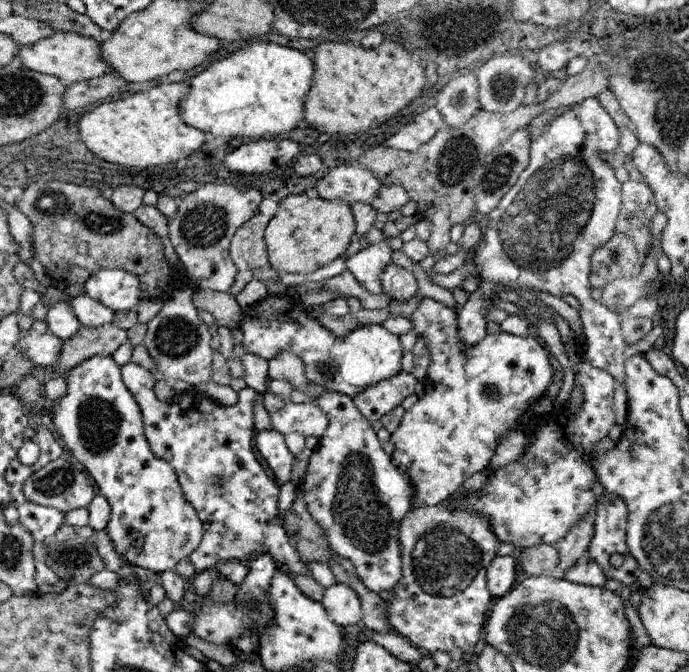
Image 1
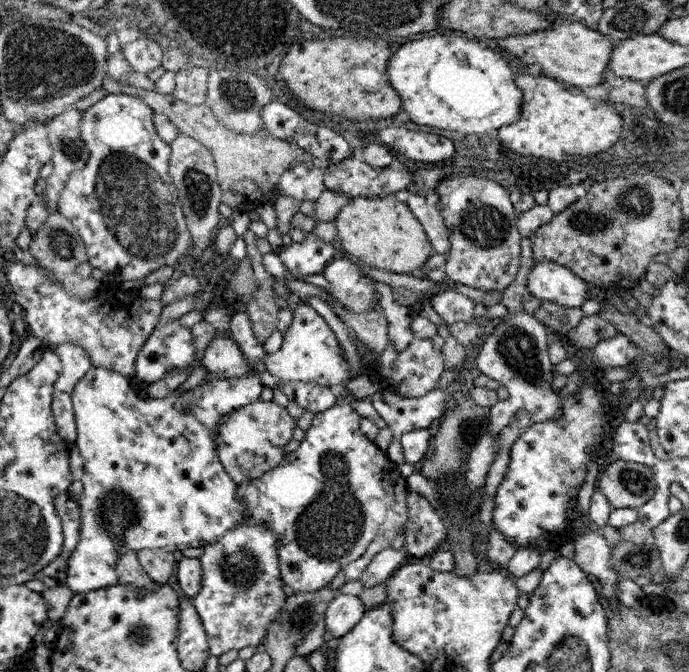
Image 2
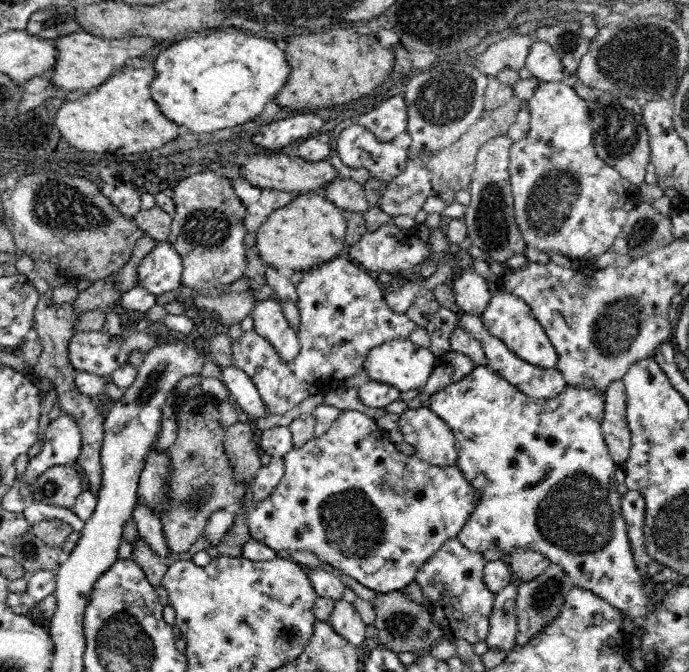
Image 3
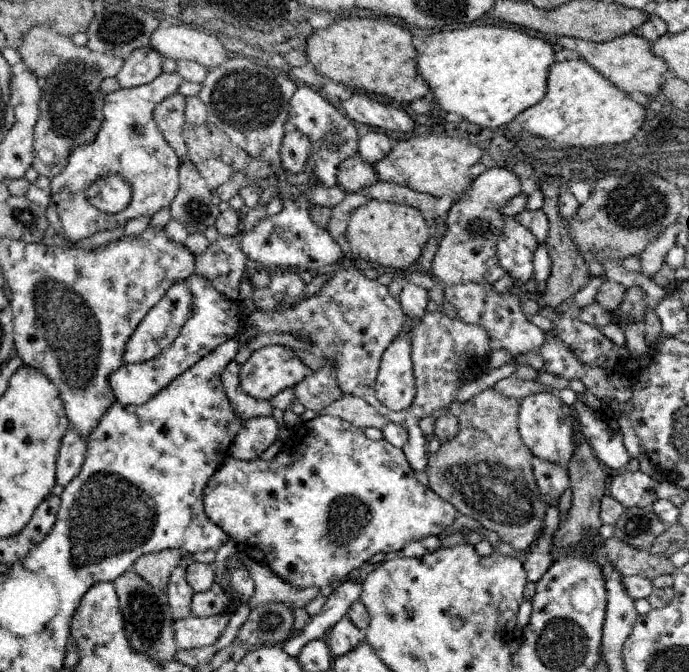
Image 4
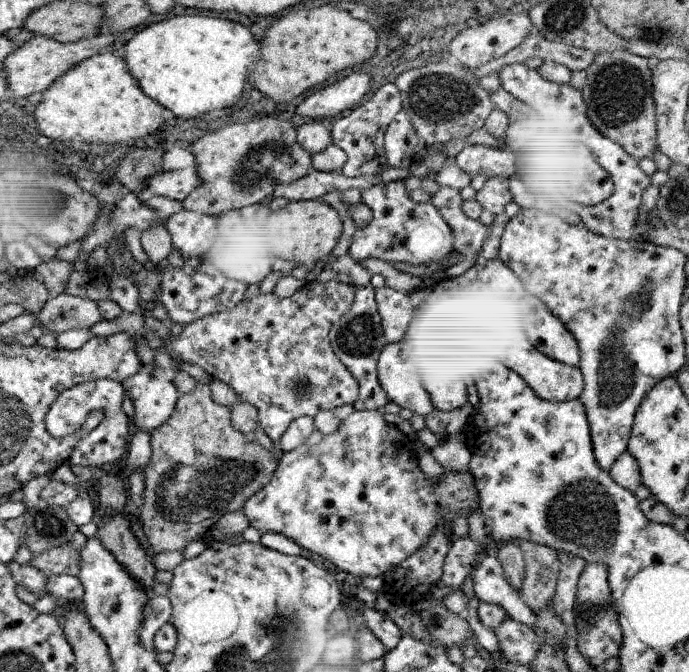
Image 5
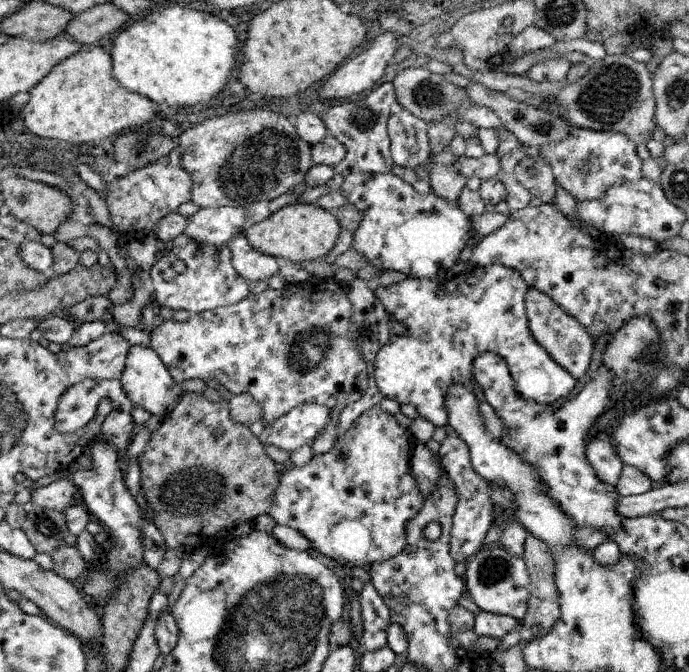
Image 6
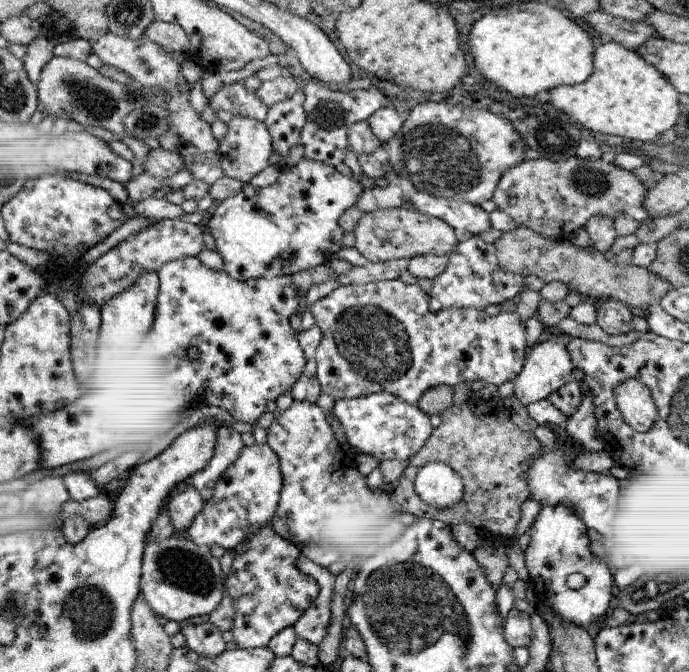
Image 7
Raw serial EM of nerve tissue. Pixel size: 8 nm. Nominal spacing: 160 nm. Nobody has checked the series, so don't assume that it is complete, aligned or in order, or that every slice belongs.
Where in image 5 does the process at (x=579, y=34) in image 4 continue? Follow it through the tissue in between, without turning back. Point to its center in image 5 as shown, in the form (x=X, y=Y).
(x=65, y=22)

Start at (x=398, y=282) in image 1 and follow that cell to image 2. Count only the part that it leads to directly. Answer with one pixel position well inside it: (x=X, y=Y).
(x=308, y=259)

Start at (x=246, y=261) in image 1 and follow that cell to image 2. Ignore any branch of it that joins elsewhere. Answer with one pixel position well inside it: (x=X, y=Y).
(x=438, y=233)

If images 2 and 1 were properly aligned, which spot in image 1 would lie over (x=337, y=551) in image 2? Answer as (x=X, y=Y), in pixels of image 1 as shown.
(x=351, y=551)

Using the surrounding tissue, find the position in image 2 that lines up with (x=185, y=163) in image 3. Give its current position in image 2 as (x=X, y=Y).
(x=503, y=163)

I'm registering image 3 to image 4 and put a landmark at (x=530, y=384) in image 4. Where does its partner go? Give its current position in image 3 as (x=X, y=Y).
(x=158, y=384)

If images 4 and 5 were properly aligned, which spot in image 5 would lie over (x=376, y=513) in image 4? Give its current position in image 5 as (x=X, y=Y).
(x=312, y=513)

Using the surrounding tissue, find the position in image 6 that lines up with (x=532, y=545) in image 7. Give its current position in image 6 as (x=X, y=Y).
(x=156, y=545)

